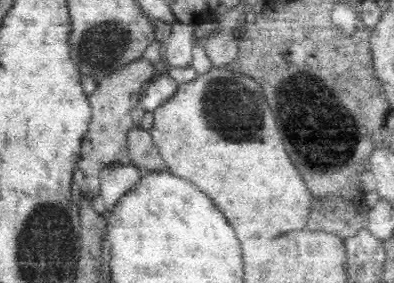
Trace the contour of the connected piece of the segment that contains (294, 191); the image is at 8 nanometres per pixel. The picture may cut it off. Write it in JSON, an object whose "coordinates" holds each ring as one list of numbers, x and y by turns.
{"coordinates":[[210,63,208,69,200,71,190,81,178,82,176,91,152,111,154,125,149,132,168,169,193,181,206,195,210,195,236,229,238,239,250,237,268,223,272,223,272,227,276,225,274,233,306,225,312,193,308,191,298,167,288,157,284,143,276,141,276,117,257,77,232,69,229,64]]}

